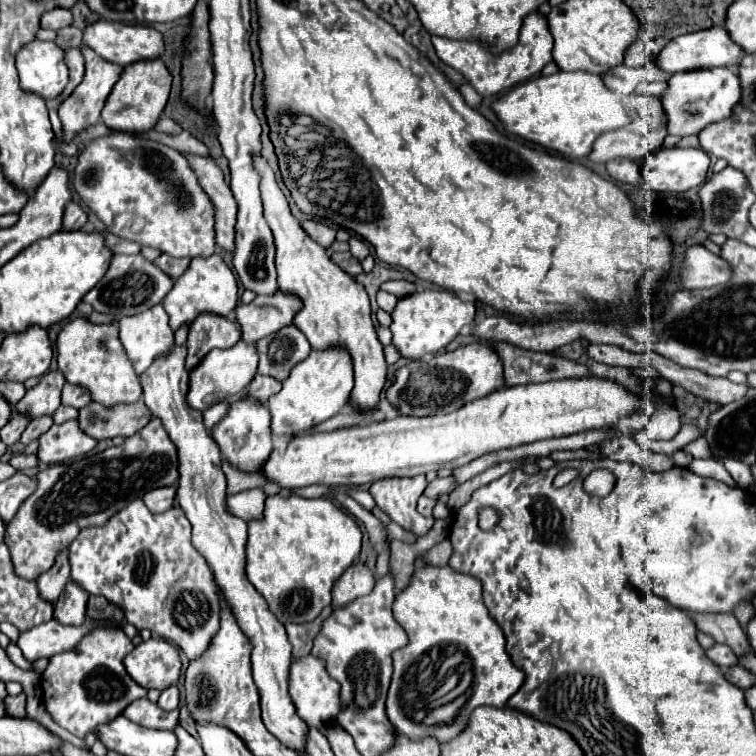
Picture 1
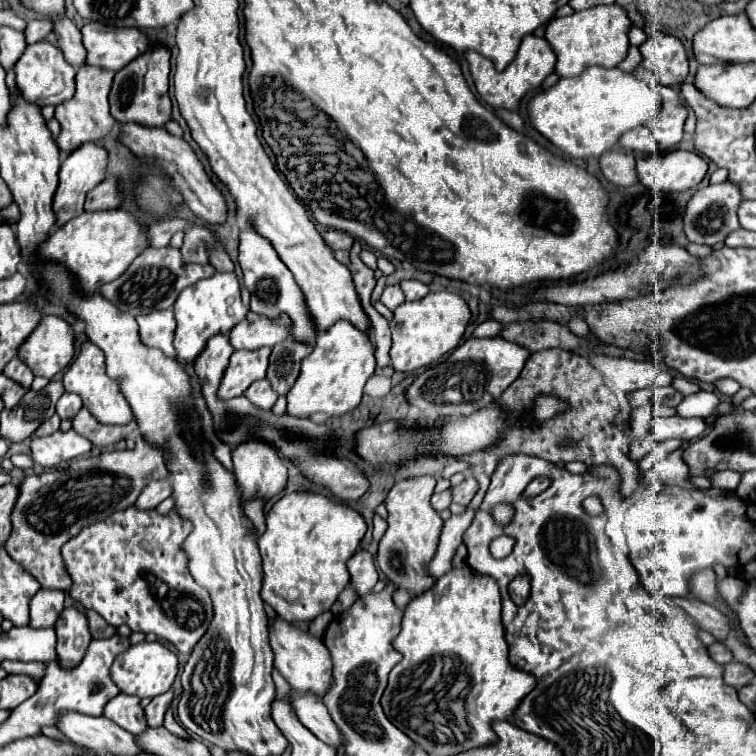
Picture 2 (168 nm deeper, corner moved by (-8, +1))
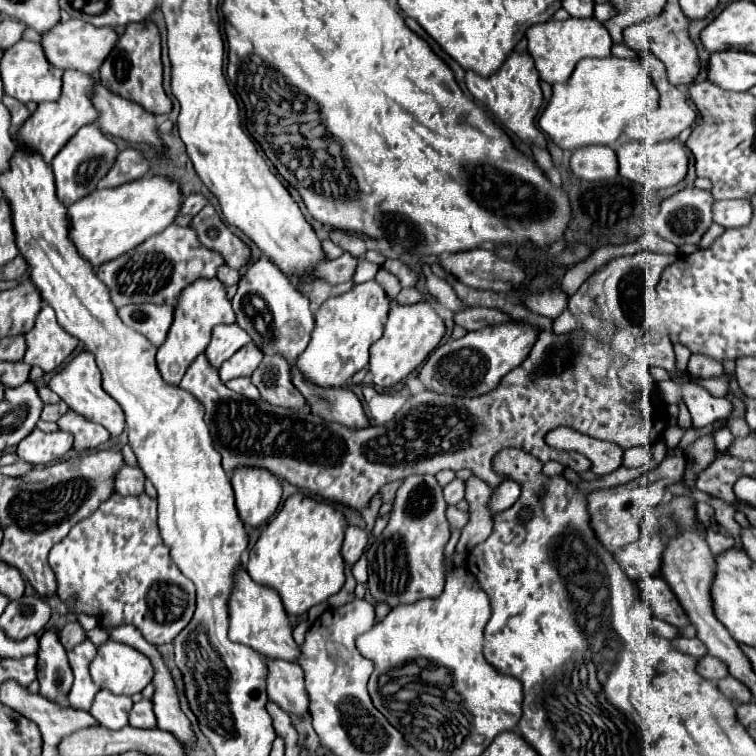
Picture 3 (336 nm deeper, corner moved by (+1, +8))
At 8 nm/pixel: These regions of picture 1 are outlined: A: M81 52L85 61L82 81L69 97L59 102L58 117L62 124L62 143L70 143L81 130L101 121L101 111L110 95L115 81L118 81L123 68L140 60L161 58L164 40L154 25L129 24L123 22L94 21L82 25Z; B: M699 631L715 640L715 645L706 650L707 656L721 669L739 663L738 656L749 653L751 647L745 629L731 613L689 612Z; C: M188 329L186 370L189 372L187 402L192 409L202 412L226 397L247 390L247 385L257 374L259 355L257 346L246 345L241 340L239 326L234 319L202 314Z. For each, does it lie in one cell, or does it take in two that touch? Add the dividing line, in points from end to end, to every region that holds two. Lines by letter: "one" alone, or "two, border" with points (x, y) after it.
A: two, border (82, 46), (91, 48), (103, 59), (123, 67)
B: two, border (715, 643), (725, 644), (737, 656)
C: two, border (241, 340), (227, 348), (217, 347), (212, 349), (189, 372)

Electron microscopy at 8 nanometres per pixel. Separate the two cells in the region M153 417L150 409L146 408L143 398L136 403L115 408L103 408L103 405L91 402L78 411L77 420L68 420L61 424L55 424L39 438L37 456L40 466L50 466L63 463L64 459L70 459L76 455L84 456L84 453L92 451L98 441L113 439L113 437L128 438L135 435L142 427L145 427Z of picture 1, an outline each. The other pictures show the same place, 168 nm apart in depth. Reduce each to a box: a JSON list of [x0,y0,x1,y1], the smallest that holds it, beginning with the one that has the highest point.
[[78,398,153,441],[38,420,97,466]]

